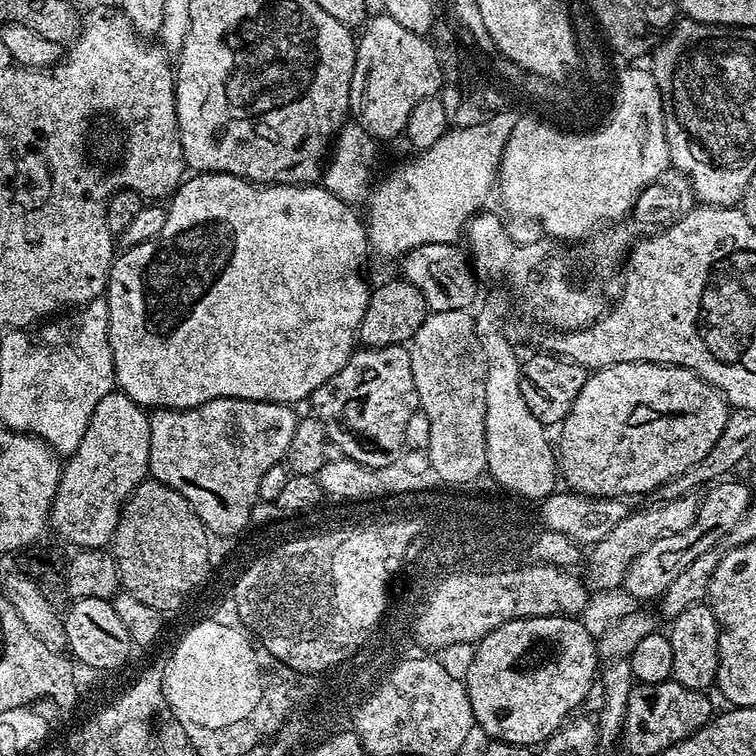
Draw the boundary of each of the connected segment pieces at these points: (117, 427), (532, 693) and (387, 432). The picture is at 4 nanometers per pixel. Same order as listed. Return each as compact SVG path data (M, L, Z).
M113 390L94 408L90 422L78 449L63 463L58 490L51 504L49 525L58 535L69 540L76 548L104 548L112 540L120 521L121 510L133 490L147 479L150 452L150 418L147 411L124 392Z
M523 616L521 620L511 620L502 626L498 626L483 640L475 645L471 653L472 661L469 664L468 675L466 677L467 692L470 706L473 707L473 718L475 727L481 733L489 737L492 742L501 744L522 744L525 746L540 746L545 741L551 739L562 725L573 715L572 711L583 702L588 696L588 691L594 688L598 680L598 668L596 672L596 662L598 663L597 641L589 628L581 624L579 619L570 616Z
M395 344L353 351L346 366L314 390L311 404L311 415L318 417L329 441L335 447L337 444L345 457L356 460L365 468L390 466L405 451L406 422L410 422L410 414L420 407L407 347Z

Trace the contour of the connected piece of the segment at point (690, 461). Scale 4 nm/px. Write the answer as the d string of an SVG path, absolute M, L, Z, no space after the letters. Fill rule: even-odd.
M622 362L621 364L612 364L609 368L597 368L591 373L586 382L586 386L582 386L583 396L576 398L576 408L572 409L572 416L569 416L566 428L558 428L558 468L568 479L565 485L578 496L590 496L599 498L625 498L624 496L636 496L639 492L655 493L666 482L670 482L676 476L681 476L686 470L690 470L698 462L702 462L702 458L706 458L706 454L710 454L710 446L714 446L714 442L718 442L718 434L722 434L722 430L728 421L730 405L712 385L707 384L701 376L690 371L689 368L673 368L670 364L639 364L638 362Z

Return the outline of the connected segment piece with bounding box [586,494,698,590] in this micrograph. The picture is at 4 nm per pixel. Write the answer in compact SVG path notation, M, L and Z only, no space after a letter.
M689 494L657 503L657 505L657 508L648 508L645 512L629 511L617 522L614 530L610 530L606 538L602 538L602 542L591 545L589 552L592 553L589 556L587 553L586 556L586 564L588 560L586 583L589 589L619 589L624 583L624 575L627 574L628 568L634 562L634 558L642 554L642 550L658 542L658 538L678 534L689 528L696 517L698 500L695 495Z

